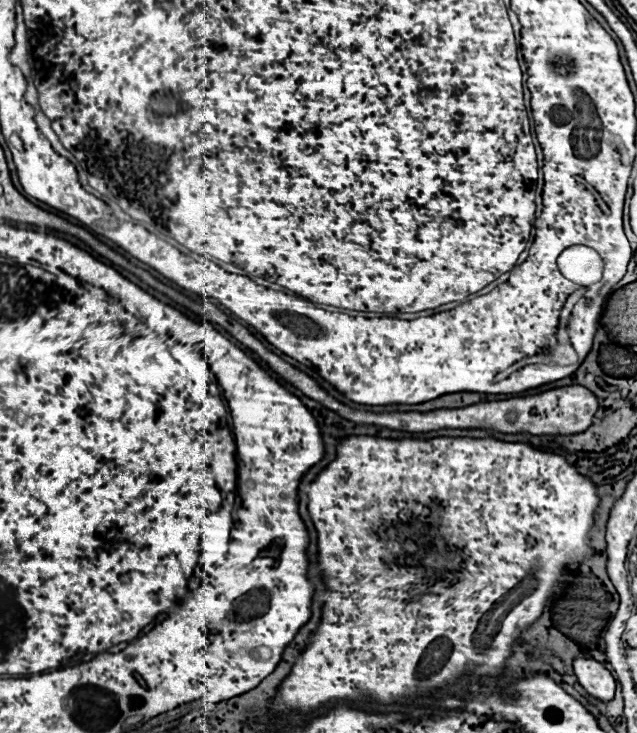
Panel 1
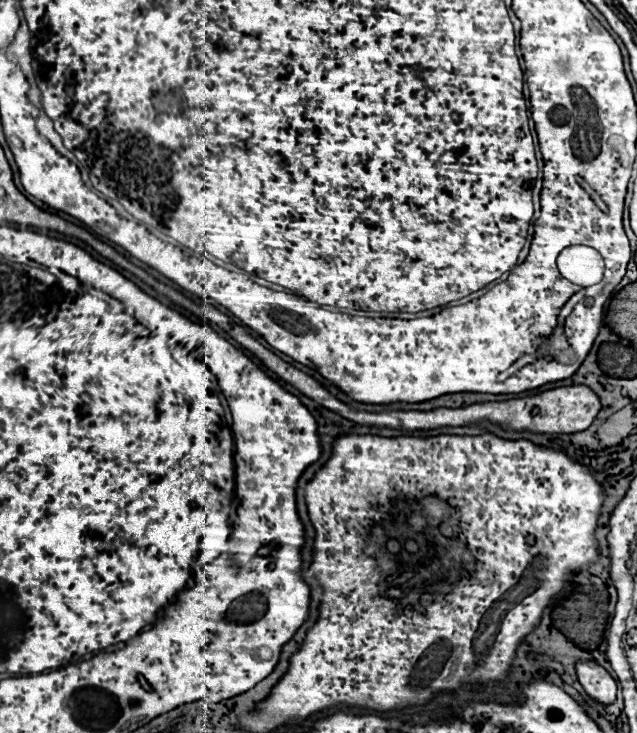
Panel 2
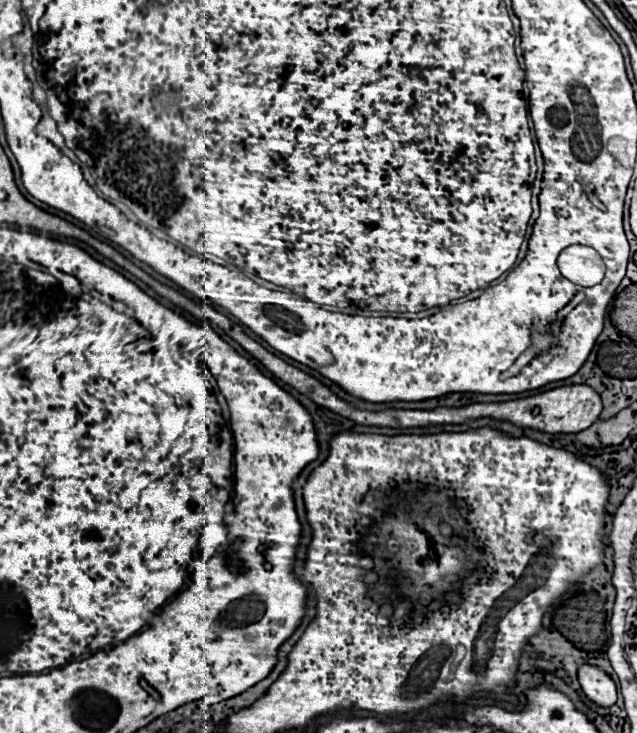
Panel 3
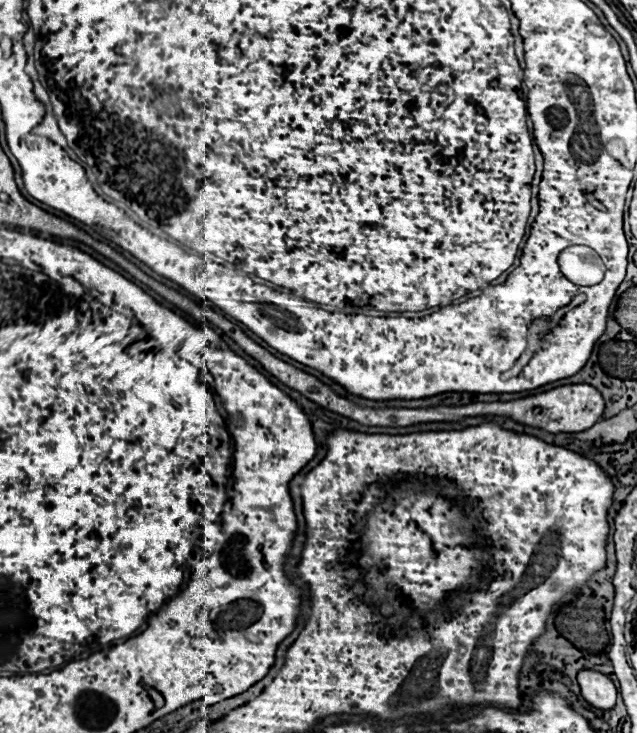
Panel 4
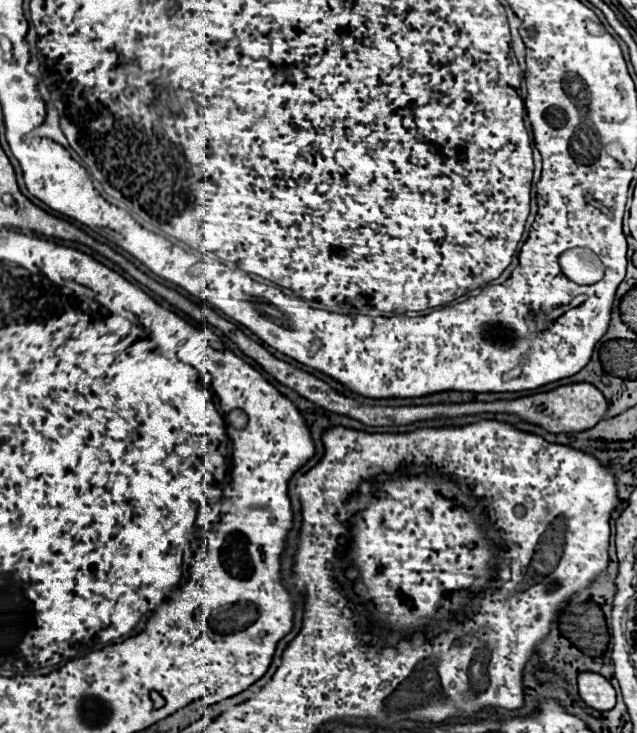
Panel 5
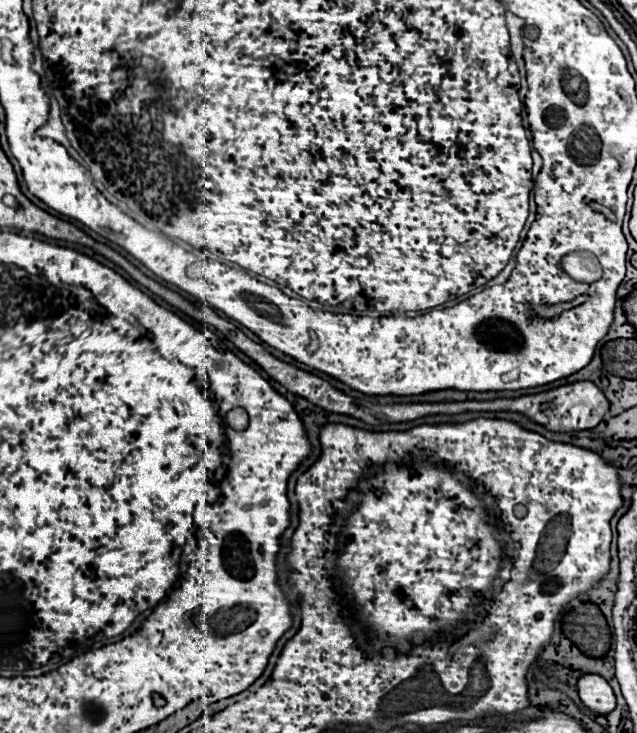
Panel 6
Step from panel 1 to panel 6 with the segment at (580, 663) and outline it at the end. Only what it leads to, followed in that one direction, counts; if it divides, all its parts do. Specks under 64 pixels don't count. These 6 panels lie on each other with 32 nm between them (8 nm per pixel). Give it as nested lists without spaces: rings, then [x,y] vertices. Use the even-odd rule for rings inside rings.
[[[598,674],[580,676],[578,692],[584,706],[598,714],[608,714],[616,708],[616,696],[614,696],[612,686]]]

